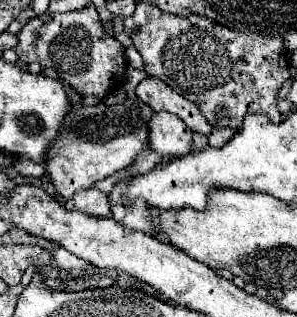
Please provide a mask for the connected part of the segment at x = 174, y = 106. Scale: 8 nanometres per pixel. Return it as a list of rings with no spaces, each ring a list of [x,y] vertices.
[[[145,77],[139,85],[137,85],[137,97],[141,101],[145,101],[153,111],[167,111],[173,113],[177,117],[183,119],[183,123],[203,135],[211,133],[211,125],[205,121],[205,117],[201,117],[201,111],[197,109],[197,105],[193,105],[189,99],[173,93],[173,89],[169,89],[163,81],[157,81],[153,77]]]

